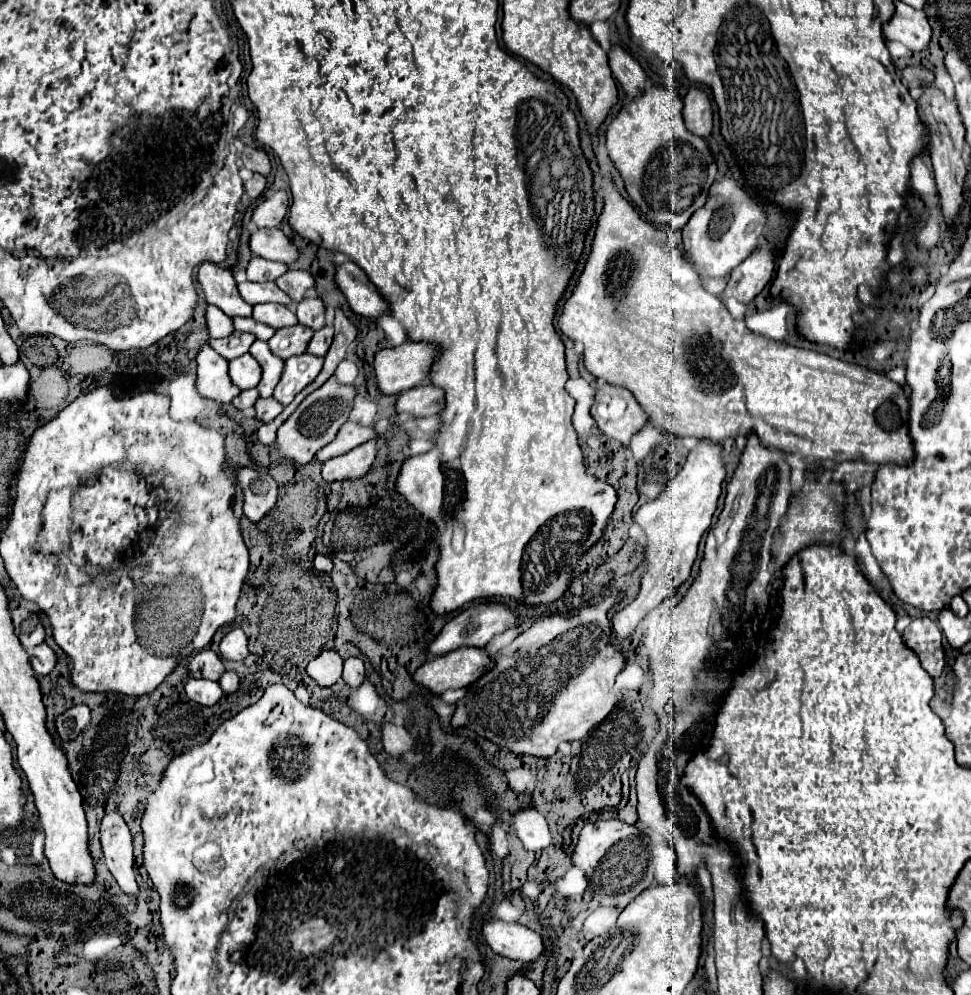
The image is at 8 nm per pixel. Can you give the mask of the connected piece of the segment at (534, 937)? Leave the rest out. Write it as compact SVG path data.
M488 919L482 925L482 937L486 939L486 943L494 953L506 955L510 959L530 963L544 955L542 937L520 923Z

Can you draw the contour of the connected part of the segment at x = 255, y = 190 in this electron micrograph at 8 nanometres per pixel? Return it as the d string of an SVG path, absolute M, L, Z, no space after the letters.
M254 173L254 177L252 177L252 179L244 181L244 191L248 193L248 197L250 197L250 199L256 199L256 197L264 191L264 187L266 187L266 177L256 175L256 173Z

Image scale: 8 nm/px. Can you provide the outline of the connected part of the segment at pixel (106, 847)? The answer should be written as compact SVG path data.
M120 813L104 815L100 823L100 843L104 861L110 873L116 877L120 889L124 893L138 893L138 885L134 879L134 857L132 857L132 837L126 821Z

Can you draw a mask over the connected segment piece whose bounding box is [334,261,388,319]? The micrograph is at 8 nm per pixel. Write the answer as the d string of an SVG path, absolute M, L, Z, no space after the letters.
M346 261L342 265L336 265L334 283L338 291L346 297L350 309L358 315L364 315L368 319L376 319L380 313L388 311L386 301L380 297L376 287L368 281L368 277L354 265L352 261Z

